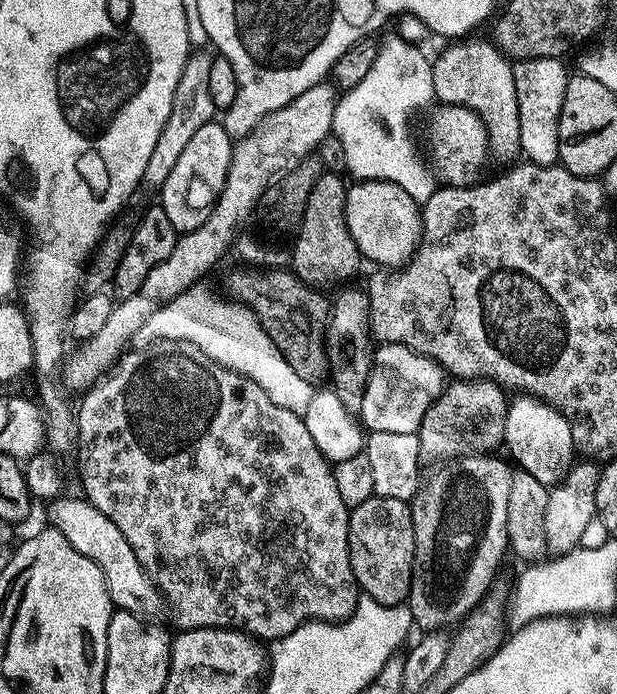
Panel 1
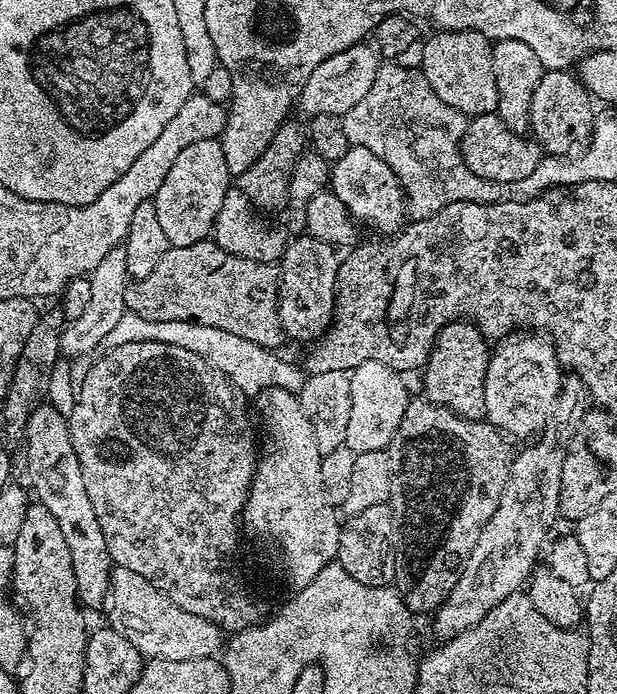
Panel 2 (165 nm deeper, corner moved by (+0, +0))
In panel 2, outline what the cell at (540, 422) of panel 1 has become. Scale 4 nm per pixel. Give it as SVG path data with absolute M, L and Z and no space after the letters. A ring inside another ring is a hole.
M520 334L501 344L504 345L497 352L495 349L491 353L489 361L487 378L489 419L497 428L517 441L524 440L527 436L539 437L541 435L539 432L547 426L548 419L554 414L557 415L562 395L560 389L562 365L556 345L551 339L540 334Z

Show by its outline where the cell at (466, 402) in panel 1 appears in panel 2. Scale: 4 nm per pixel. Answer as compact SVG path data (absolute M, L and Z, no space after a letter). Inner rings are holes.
M455 320L440 332L434 353L423 369L424 392L429 401L441 404L467 420L481 419L489 411L487 406L487 378L490 361L489 341L475 323Z

